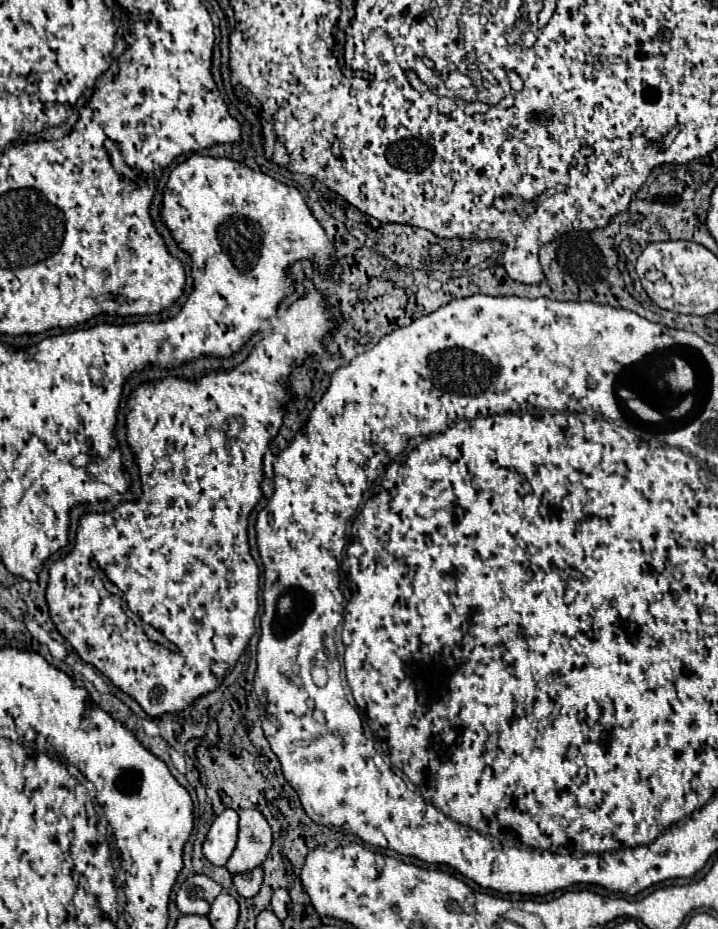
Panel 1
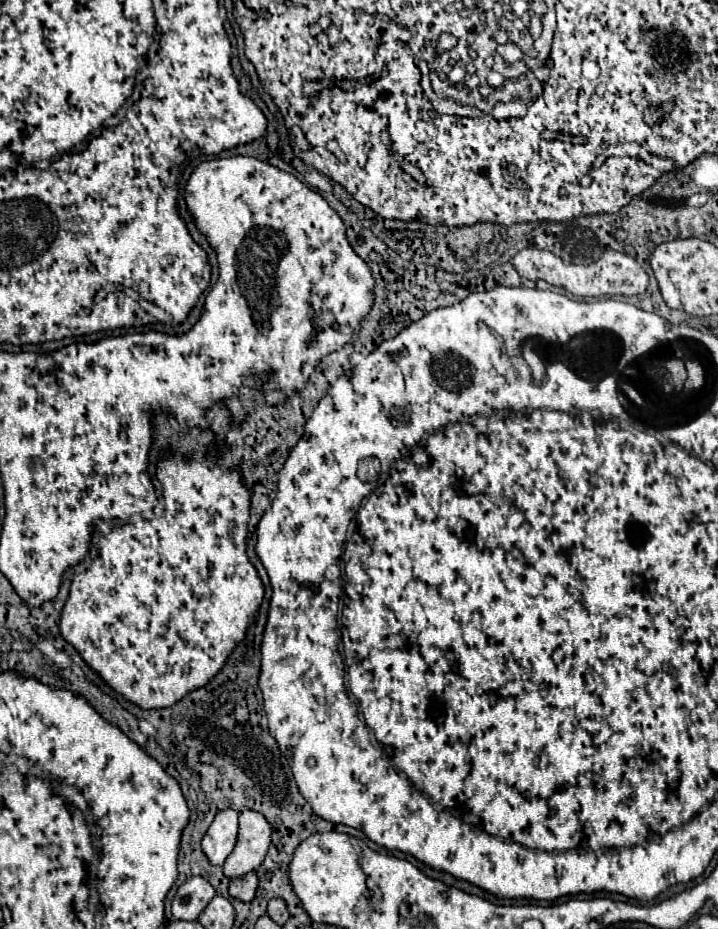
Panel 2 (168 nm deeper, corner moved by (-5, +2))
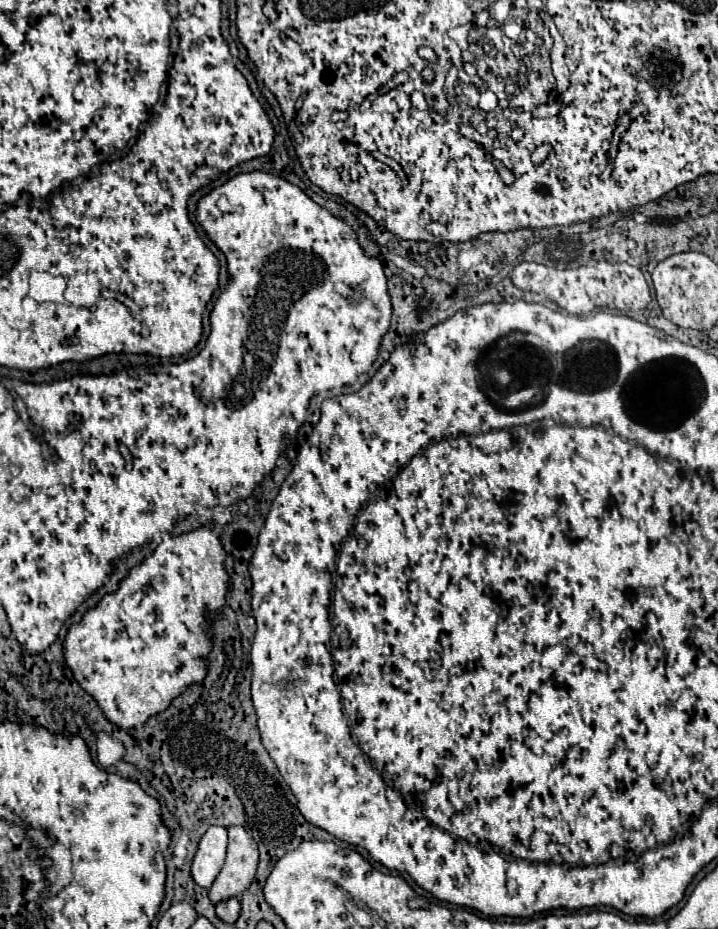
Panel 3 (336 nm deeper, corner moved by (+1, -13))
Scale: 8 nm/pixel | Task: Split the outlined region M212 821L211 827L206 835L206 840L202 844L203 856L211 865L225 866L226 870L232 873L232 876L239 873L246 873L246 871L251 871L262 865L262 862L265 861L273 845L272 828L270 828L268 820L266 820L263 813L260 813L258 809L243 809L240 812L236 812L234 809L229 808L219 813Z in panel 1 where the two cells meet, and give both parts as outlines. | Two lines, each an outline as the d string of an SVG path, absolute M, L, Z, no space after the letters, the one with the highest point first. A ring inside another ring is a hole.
M225 809L212 821L202 853L211 865L226 866L238 841L239 812Z
M243 809L239 812L237 845L226 862L226 870L234 876L261 866L272 845L272 828L263 813L258 809Z

